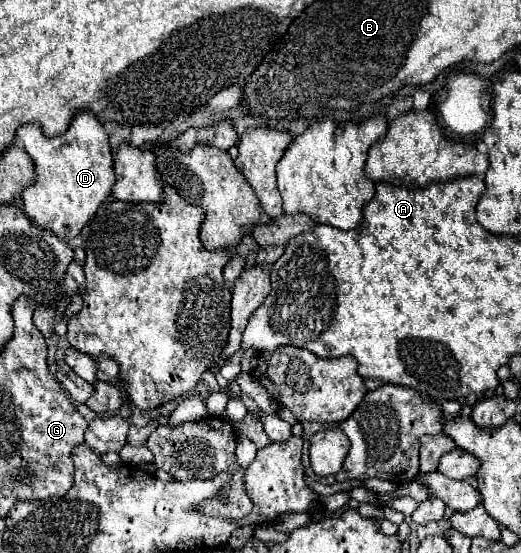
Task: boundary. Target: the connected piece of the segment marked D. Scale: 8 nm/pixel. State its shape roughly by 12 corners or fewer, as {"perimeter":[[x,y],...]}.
{"perimeter":[[91,112],[47,138],[17,130],[37,182],[23,210],[61,240],[79,236],[115,186]]}

